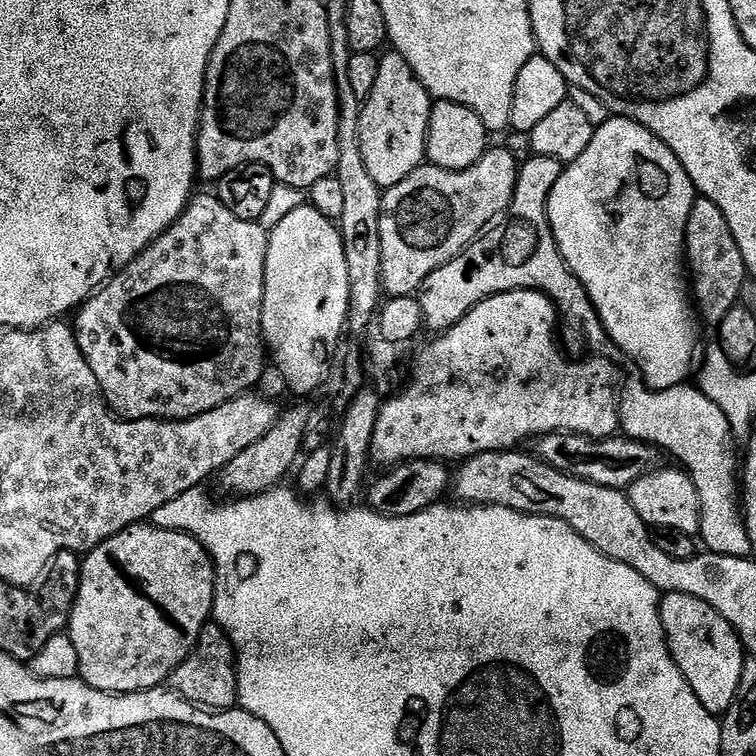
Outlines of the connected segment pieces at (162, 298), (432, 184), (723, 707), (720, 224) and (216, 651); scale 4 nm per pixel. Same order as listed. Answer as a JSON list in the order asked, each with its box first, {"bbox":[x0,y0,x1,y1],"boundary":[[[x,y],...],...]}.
[{"bbox":[74,194,268,420],"boundary":[[[209,194],[209,196],[193,195],[188,201],[188,205],[182,210],[182,214],[168,227],[168,229],[159,236],[150,246],[146,246],[146,250],[142,250],[142,254],[138,254],[138,258],[134,258],[134,262],[130,262],[122,269],[119,269],[109,279],[103,288],[92,293],[89,300],[84,301],[75,313],[74,331],[76,333],[76,341],[80,347],[81,354],[86,358],[86,362],[90,366],[90,370],[94,370],[94,378],[100,387],[100,394],[104,398],[105,404],[119,419],[122,420],[189,420],[191,416],[197,416],[203,412],[214,410],[218,406],[222,406],[227,400],[233,400],[235,396],[242,396],[251,393],[257,387],[260,375],[263,374],[266,365],[266,345],[264,342],[264,331],[262,330],[262,302],[264,301],[264,271],[266,270],[266,250],[268,249],[268,232],[255,220],[243,220],[238,218],[238,214],[234,214],[231,210],[226,210],[226,206],[222,206],[219,196]]]},{"bbox":[380,146,518,297],"boundary":[[[492,146],[481,160],[466,170],[455,172],[425,162],[410,178],[383,193],[380,211],[382,282],[389,297],[419,293],[427,276],[479,240],[485,229],[496,222],[491,220],[513,207],[518,183],[516,164],[518,157],[507,147]]]},{"bbox":[660,593,746,717],"boundary":[[[667,593],[660,601],[660,617],[668,639],[668,649],[672,652],[674,662],[682,670],[686,682],[690,682],[690,690],[698,694],[698,702],[702,702],[702,706],[706,706],[706,710],[710,710],[713,716],[723,717],[736,701],[746,663],[746,653],[744,645],[740,643],[740,635],[732,629],[730,622],[726,622],[726,618],[722,618],[722,614],[718,614],[718,610],[714,610],[714,606],[690,594]]]},{"bbox":[684,199,749,326],"boundary":[[[696,199],[686,222],[684,246],[686,268],[690,273],[690,292],[695,307],[705,325],[719,326],[722,318],[726,318],[726,314],[730,314],[730,310],[741,303],[749,274],[742,262],[742,250],[738,250],[738,242],[734,242],[730,222],[726,222],[726,214],[722,214],[714,202]]]},{"bbox":[171,624,238,710],"boundary":[[[205,624],[202,634],[196,640],[196,649],[182,664],[172,671],[171,691],[205,710],[232,710],[237,707],[238,678],[236,677],[236,653],[220,625]]]}]

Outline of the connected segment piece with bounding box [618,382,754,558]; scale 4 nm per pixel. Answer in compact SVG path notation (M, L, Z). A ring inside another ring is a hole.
M685 382L670 390L658 390L657 392L647 386L628 388L625 392L623 389L618 400L620 406L619 431L628 439L643 440L644 443L651 444L657 450L665 448L676 459L673 461L679 462L684 471L692 477L694 486L698 486L702 502L699 539L707 551L714 554L726 554L730 558L751 557L754 549L750 546L750 534L744 525L742 500L738 495L737 441L732 435L732 427L726 414L722 414L722 410L718 410L718 406L714 406L714 402L710 402L710 398L706 398L706 394L702 394L699 387L692 385L691 388L690 385L691 383Z

